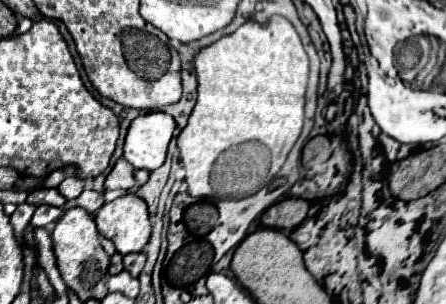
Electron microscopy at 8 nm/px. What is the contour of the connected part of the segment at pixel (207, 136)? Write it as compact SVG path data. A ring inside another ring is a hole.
M272 16L268 22L260 24L256 20L246 20L236 32L222 36L220 40L204 46L194 54L194 68L198 80L196 104L188 116L188 124L178 134L180 160L186 170L188 194L194 198L214 196L210 188L210 168L218 154L234 144L246 140L264 140L266 148L270 148L270 172L278 172L284 164L290 148L300 136L304 122L304 92L308 82L308 56L296 34L294 26L284 16Z

